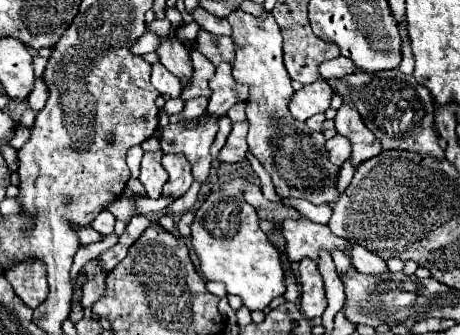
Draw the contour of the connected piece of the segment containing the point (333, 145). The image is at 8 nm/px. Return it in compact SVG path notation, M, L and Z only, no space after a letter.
M342 135L328 139L324 147L328 151L328 159L332 159L336 163L336 167L342 167L342 163L350 157L350 141L344 139Z

